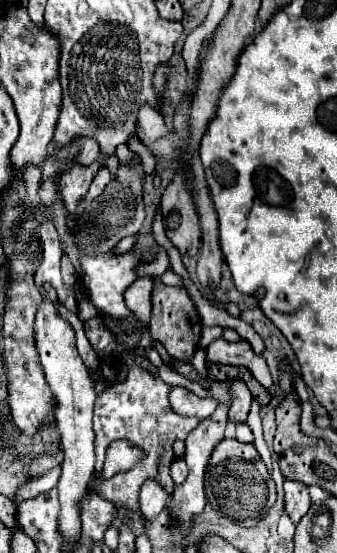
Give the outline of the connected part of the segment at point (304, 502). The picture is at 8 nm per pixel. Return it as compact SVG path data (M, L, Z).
M286 480L284 482L284 502L286 502L286 512L290 516L290 520L294 524L300 522L300 518L310 510L312 502L310 502L310 494L308 494L308 486L294 482L294 480Z

